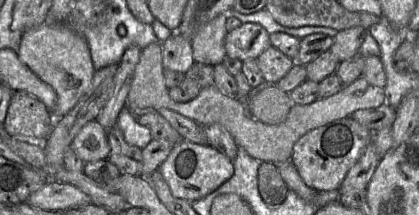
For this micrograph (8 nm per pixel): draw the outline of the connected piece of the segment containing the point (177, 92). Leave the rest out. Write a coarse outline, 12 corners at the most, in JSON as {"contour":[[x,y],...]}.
{"contour":[[195,63],[181,84],[169,90],[188,102],[214,85],[214,66]]}

